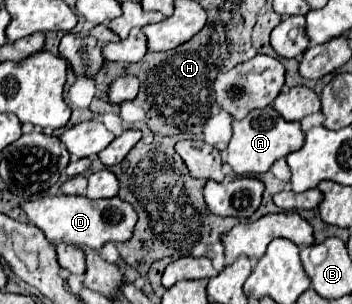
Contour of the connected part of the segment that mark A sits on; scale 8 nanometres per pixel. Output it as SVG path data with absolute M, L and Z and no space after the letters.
M273 106L251 110L245 120L233 120L233 138L227 146L227 164L233 168L235 174L261 174L271 168L277 158L283 158L295 150L299 150L305 142L299 122L287 122L281 118Z

